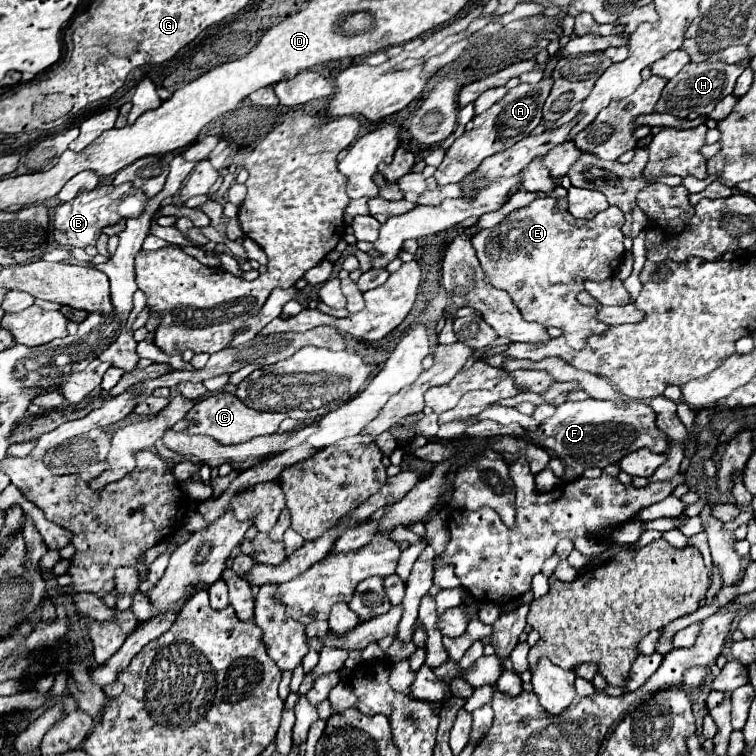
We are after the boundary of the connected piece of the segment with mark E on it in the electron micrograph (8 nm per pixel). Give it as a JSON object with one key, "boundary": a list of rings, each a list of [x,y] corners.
{"boundary":[[[541,197],[535,199],[531,205],[509,213],[493,229],[483,229],[477,237],[471,239],[471,243],[477,251],[477,259],[485,273],[485,281],[489,281],[497,289],[507,291],[525,321],[537,321],[545,327],[559,327],[563,329],[567,343],[573,345],[573,349],[581,349],[589,335],[603,335],[607,325],[597,321],[595,307],[585,307],[577,303],[577,293],[585,289],[583,281],[587,279],[603,281],[615,275],[617,267],[625,257],[621,233],[623,221],[625,217],[617,207],[607,207],[593,219],[575,219],[567,211],[557,211],[553,197]]]}

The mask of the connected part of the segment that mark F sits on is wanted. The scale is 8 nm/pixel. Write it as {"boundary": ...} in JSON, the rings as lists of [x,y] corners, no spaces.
{"boundary":[[[595,399],[563,403],[557,407],[553,417],[549,417],[535,431],[529,431],[527,437],[531,443],[553,451],[567,467],[569,479],[581,477],[581,473],[589,467],[603,469],[611,463],[619,463],[621,457],[641,447],[647,447],[653,453],[665,453],[669,447],[669,439],[655,425],[653,409],[639,401],[627,401],[627,405],[621,407],[617,407],[613,401]]]}

